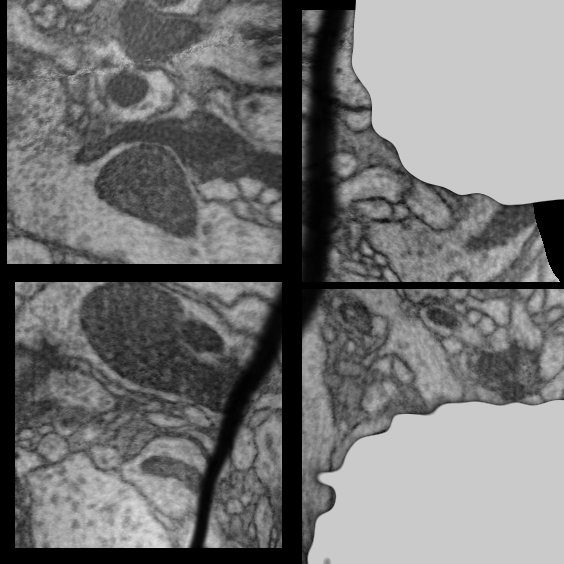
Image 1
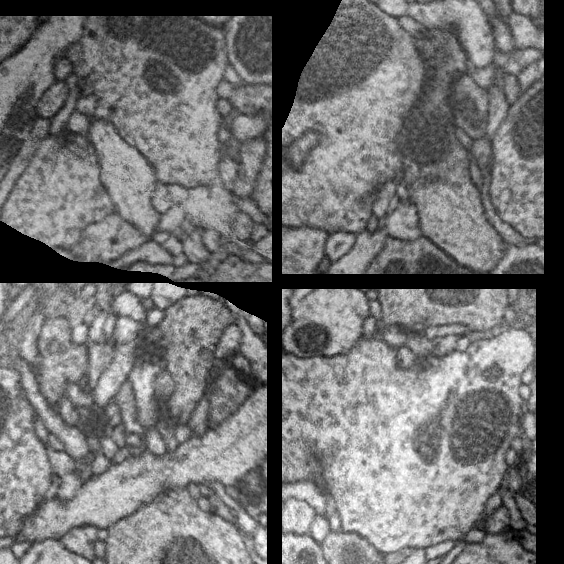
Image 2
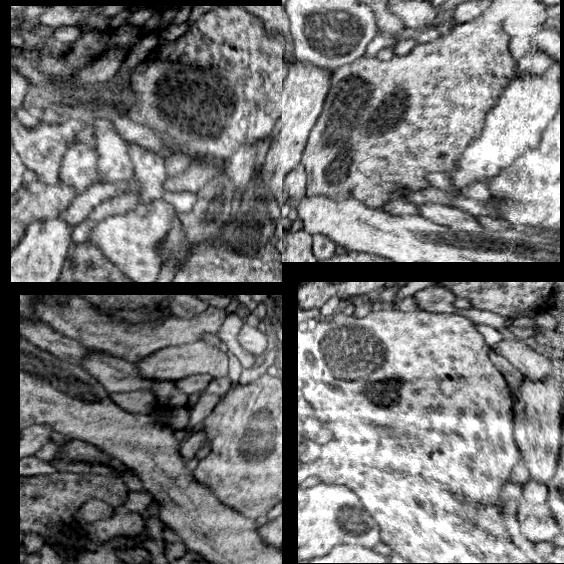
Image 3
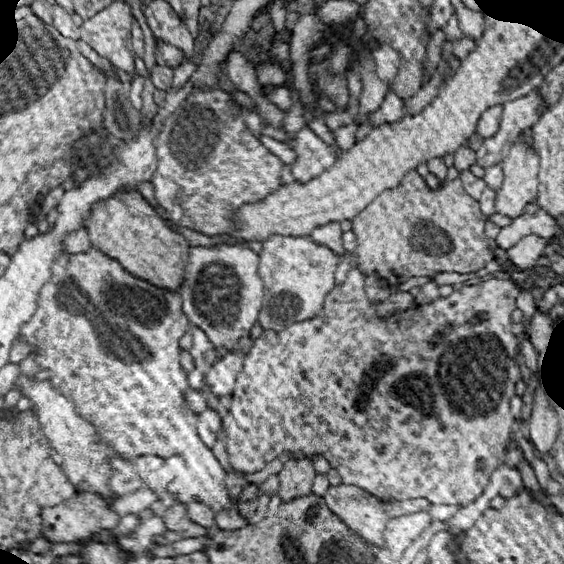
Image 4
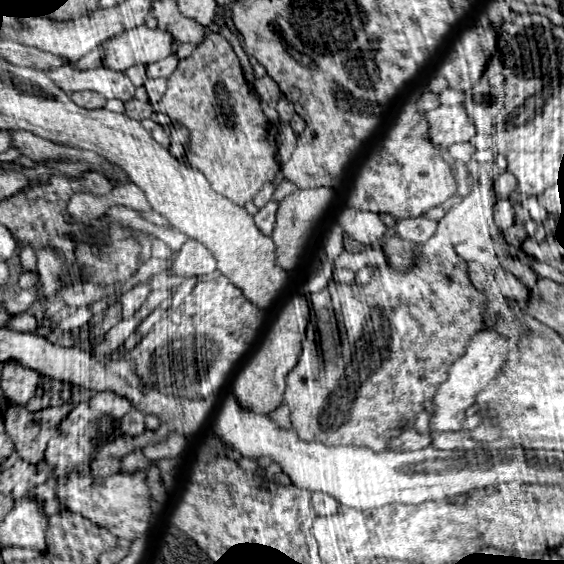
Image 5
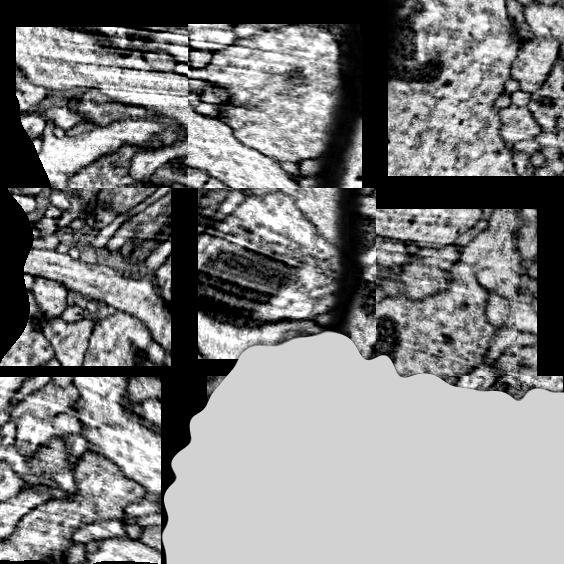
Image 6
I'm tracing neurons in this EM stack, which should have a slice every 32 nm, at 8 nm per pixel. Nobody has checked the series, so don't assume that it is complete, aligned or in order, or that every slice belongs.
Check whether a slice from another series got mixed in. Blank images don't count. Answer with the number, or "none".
1

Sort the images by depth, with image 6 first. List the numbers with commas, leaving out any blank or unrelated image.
6, 5, 4, 3, 2

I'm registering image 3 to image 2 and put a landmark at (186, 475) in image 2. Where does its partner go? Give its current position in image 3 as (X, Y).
(177, 477)

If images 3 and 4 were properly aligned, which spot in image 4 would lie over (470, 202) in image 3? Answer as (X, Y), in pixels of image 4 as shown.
(16, 397)

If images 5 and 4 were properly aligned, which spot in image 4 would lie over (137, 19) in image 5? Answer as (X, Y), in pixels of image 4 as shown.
(543, 198)

